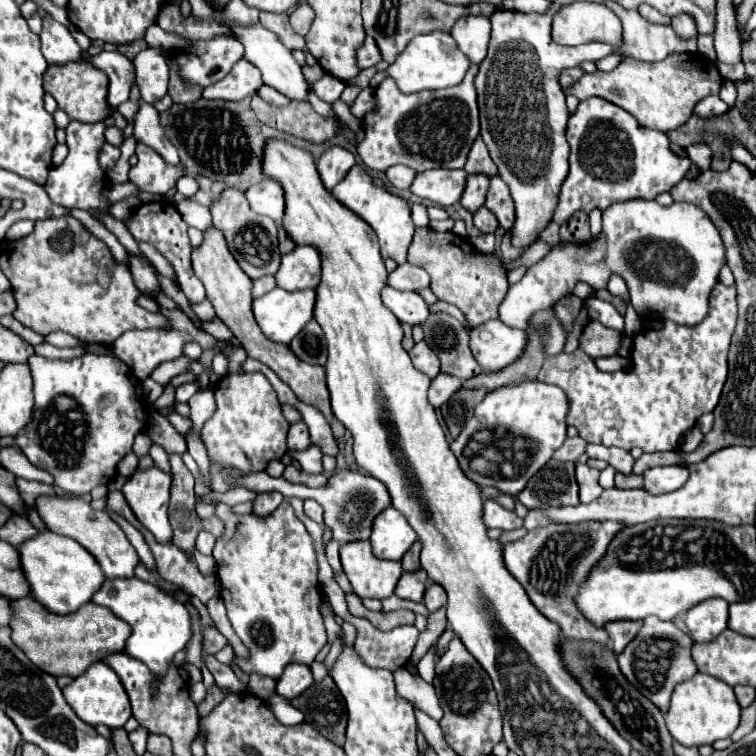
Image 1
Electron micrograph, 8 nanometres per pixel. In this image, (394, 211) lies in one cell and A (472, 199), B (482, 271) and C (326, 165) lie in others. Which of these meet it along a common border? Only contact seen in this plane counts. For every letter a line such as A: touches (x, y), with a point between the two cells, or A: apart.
A: apart
B: touches (410, 244)
C: touches (342, 177)

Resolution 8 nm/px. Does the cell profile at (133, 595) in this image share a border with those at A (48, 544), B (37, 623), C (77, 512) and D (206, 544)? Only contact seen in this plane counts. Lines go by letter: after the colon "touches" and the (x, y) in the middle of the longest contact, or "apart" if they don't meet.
A: touches (97, 590)
B: touches (118, 618)
C: touches (120, 578)
D: apart

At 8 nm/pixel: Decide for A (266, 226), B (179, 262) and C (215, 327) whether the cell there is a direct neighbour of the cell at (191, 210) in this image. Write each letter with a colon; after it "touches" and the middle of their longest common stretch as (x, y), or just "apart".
A: touches (211, 216)
B: touches (181, 216)
C: apart

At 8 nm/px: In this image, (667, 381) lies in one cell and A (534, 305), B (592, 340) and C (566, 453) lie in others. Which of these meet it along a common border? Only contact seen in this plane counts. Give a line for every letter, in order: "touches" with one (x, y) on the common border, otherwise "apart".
A: touches (702, 319)
B: touches (585, 354)
C: touches (583, 439)

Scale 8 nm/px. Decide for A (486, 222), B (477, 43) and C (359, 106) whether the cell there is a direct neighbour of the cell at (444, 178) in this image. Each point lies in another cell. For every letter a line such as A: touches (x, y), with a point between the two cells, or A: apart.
A: apart
B: apart
C: apart

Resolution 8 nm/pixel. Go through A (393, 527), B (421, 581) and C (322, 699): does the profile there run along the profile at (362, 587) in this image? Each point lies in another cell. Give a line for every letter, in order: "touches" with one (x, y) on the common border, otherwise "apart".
A: touches (377, 556)
B: touches (397, 582)
C: apart

